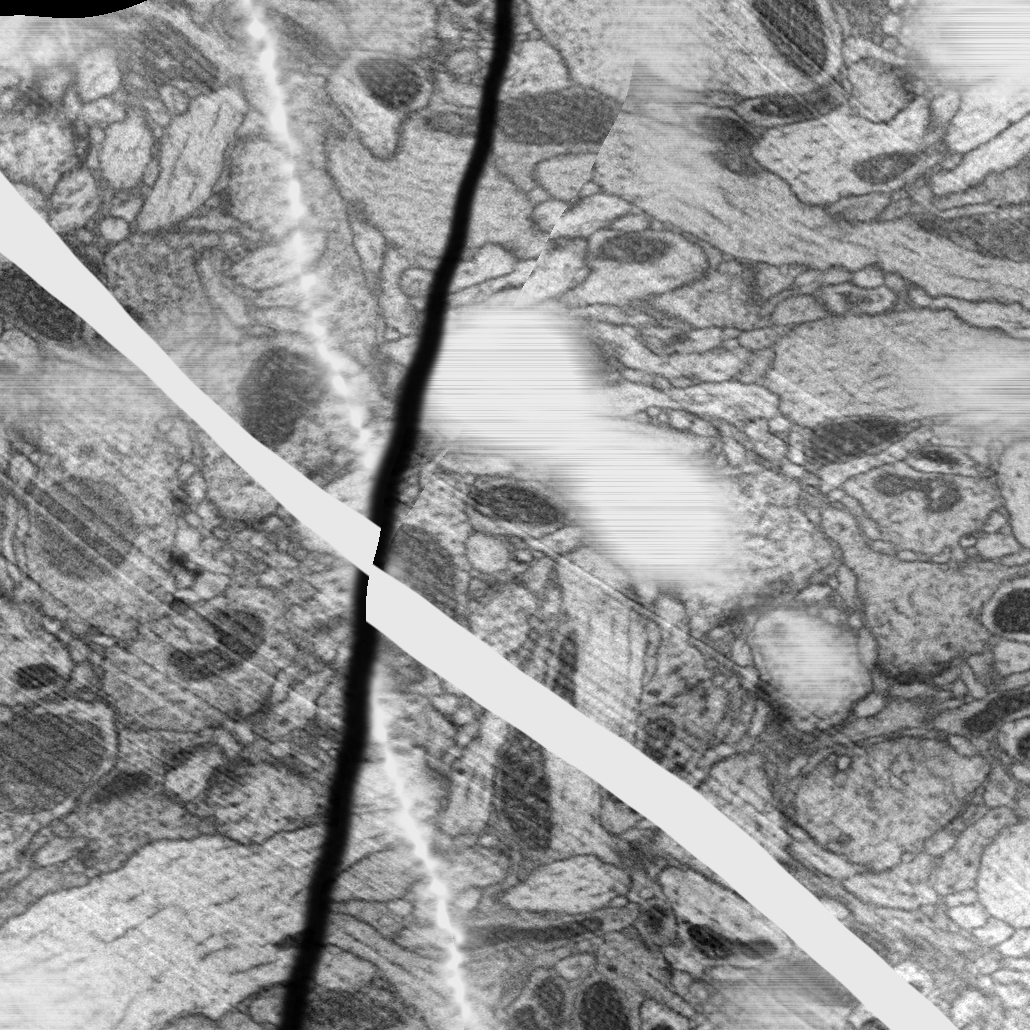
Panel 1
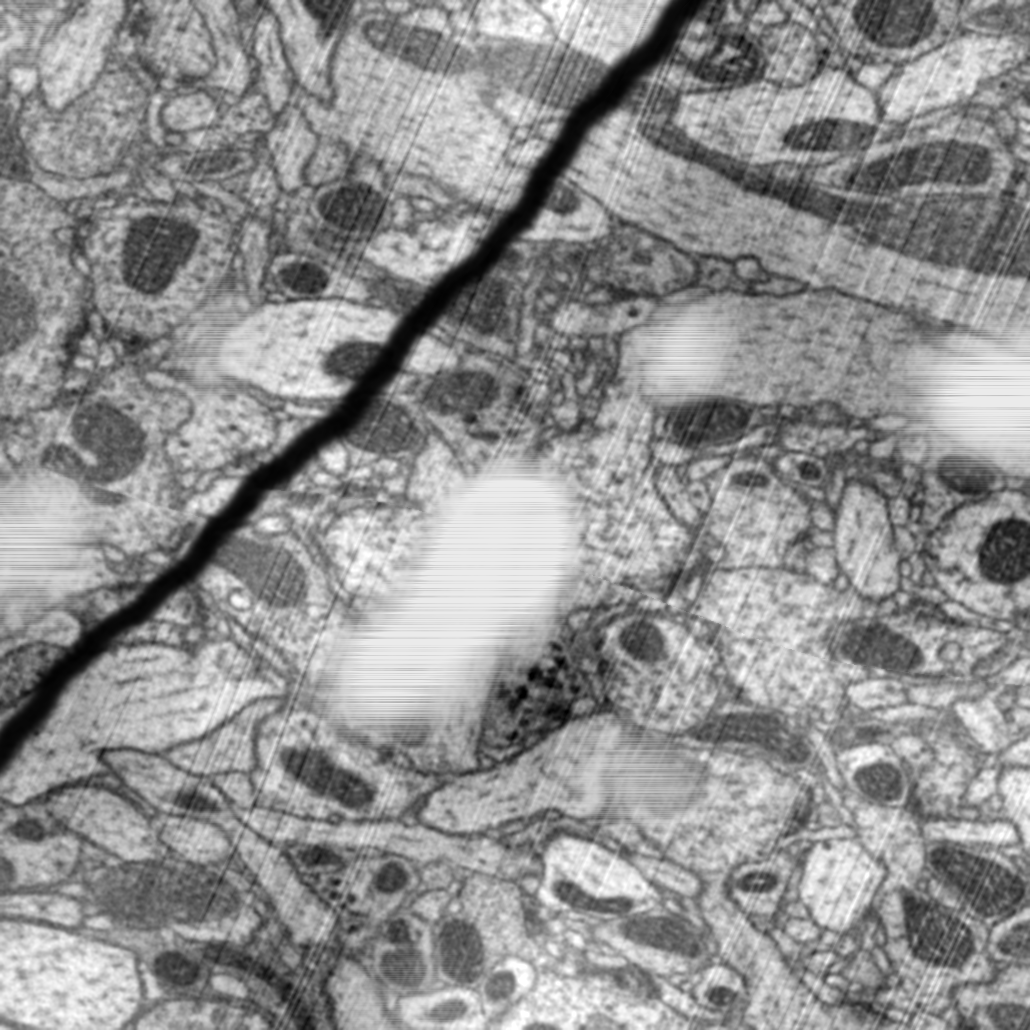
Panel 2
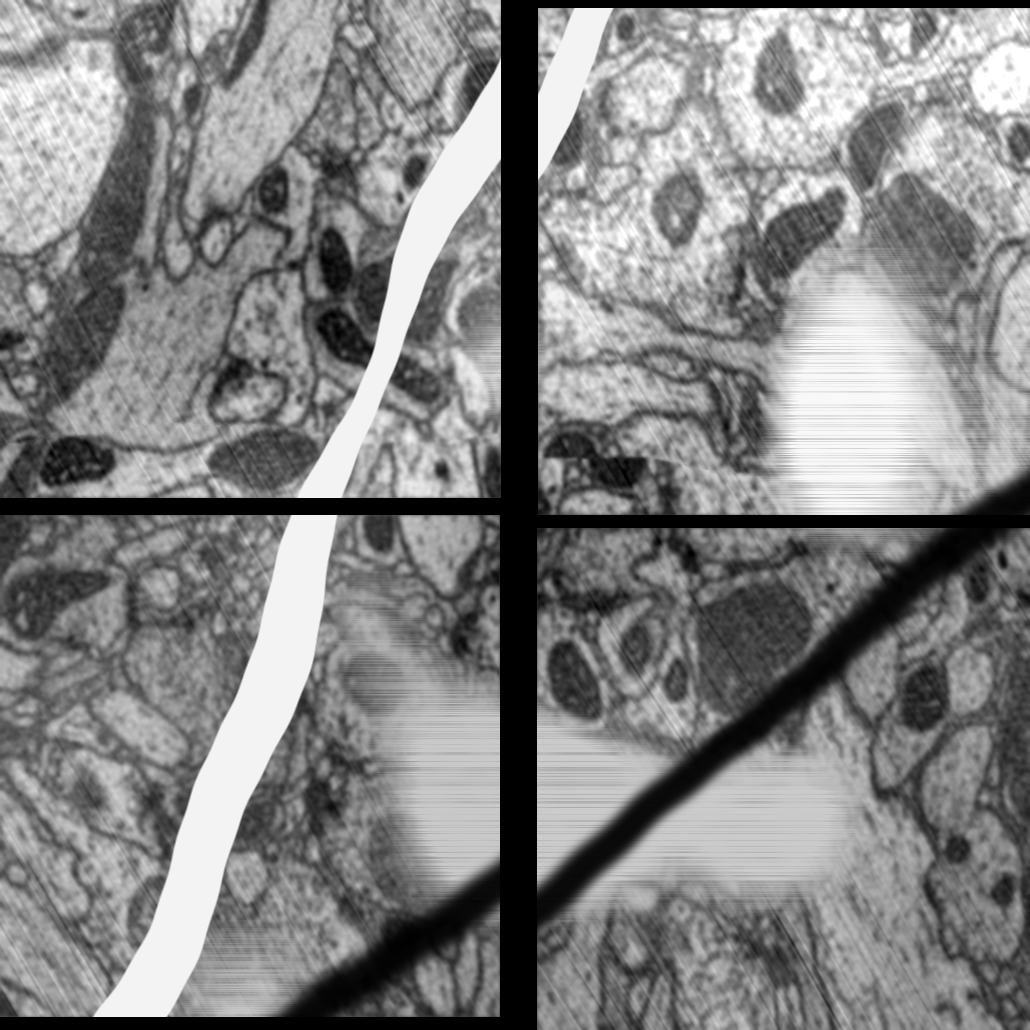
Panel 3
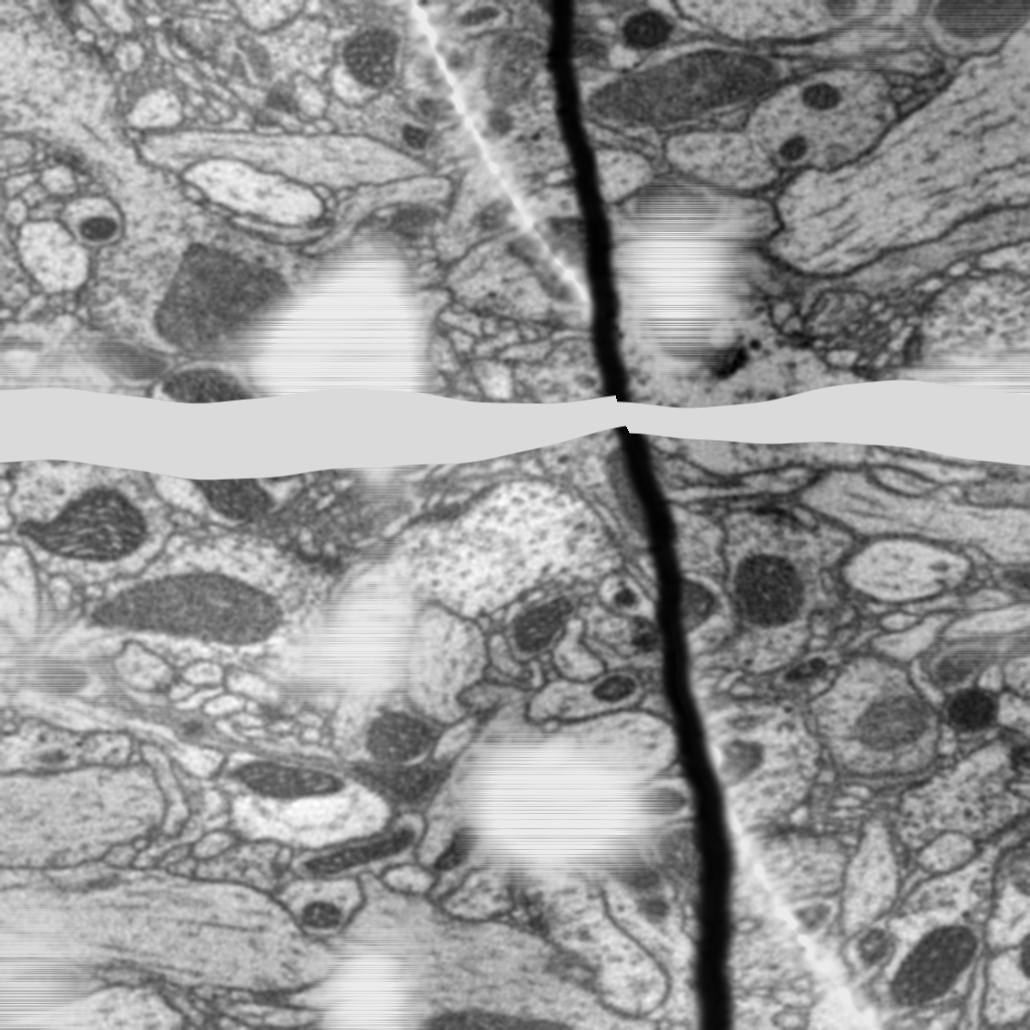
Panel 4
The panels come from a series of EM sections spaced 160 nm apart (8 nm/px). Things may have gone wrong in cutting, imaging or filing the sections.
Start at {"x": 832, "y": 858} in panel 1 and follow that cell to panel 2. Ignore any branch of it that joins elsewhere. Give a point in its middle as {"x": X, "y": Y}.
{"x": 624, "y": 830}

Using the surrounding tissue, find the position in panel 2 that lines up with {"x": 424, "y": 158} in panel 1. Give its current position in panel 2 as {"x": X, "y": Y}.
{"x": 338, "y": 55}

